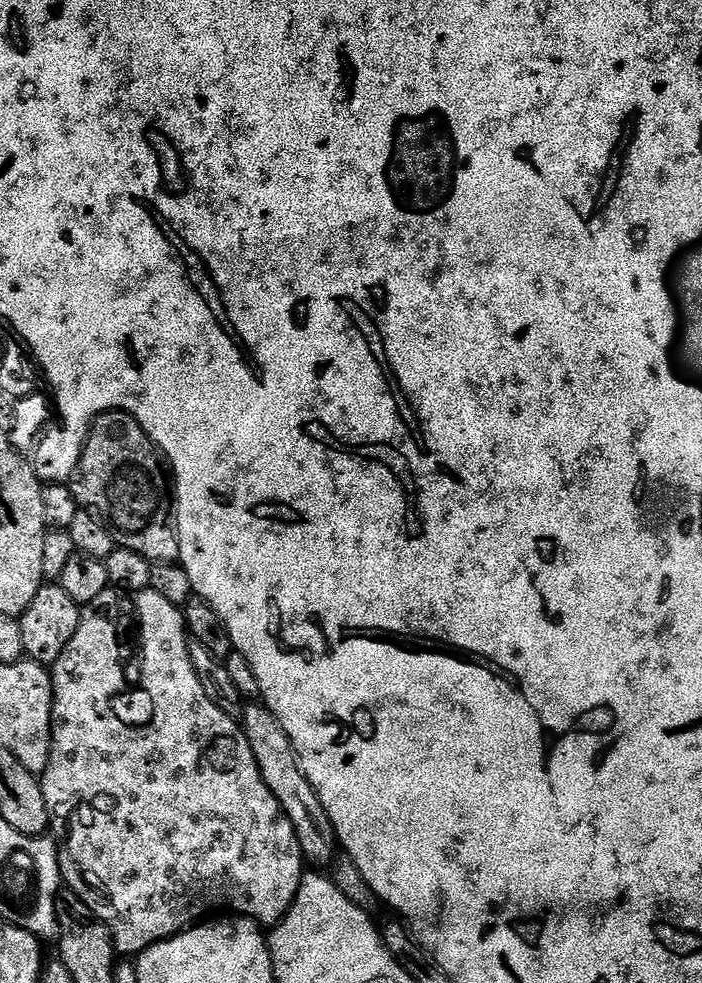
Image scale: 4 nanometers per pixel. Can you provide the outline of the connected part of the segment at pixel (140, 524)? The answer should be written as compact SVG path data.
M117 411L104 412L101 416L97 416L95 422L92 424L92 429L88 431L88 440L84 443L84 449L82 450L80 461L76 467L76 474L70 481L70 487L76 499L77 506L92 515L92 517L108 531L110 538L116 544L117 548L129 548L130 550L134 550L134 554L140 554L142 558L146 558L152 564L174 564L179 561L180 544L176 540L176 533L174 531L174 496L170 491L169 473L162 463L162 456L156 445L153 444L150 437L142 430L140 423L138 423L135 418L128 415L128 413Z

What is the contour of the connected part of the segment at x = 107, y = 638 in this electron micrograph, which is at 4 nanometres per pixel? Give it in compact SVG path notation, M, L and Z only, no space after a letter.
M153 588L135 593L134 600L136 620L140 623L140 685L136 689L128 688L128 680L124 677L128 672L128 660L120 649L120 636L116 633L115 622L100 606L85 607L80 614L78 630L74 638L70 638L70 646L62 650L62 658L58 658L58 662L50 668L52 753L40 780L49 817L53 821L65 820L68 823L68 848L64 846L59 849L63 883L71 892L78 894L78 898L82 898L82 902L86 902L86 906L90 906L93 914L104 923L112 936L113 948L124 958L135 958L151 944L188 931L211 917L208 916L211 912L235 914L240 918L254 920L261 926L275 926L292 909L300 889L300 880L306 871L306 861L300 852L294 826L280 809L274 794L270 794L266 782L262 782L258 762L254 762L254 750L250 750L250 742L244 736L243 727L233 717L222 714L222 710L218 710L218 706L206 698L206 690L202 690L202 682L198 682L198 674L194 674L188 649L190 637L184 627L183 611L177 605L166 602L166 598L162 598L162 594Z

